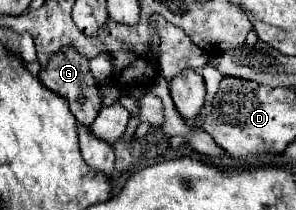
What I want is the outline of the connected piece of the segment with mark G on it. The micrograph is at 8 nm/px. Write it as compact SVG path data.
M69 46L69 48L61 48L61 52L55 52L49 62L45 66L41 66L39 70L39 80L53 92L57 92L59 96L63 96L69 102L69 108L73 112L73 116L77 118L79 124L87 126L93 122L93 118L97 118L99 110L101 110L101 88L99 82L93 78L91 68L89 68L89 58L81 56L77 52L77 48Z

